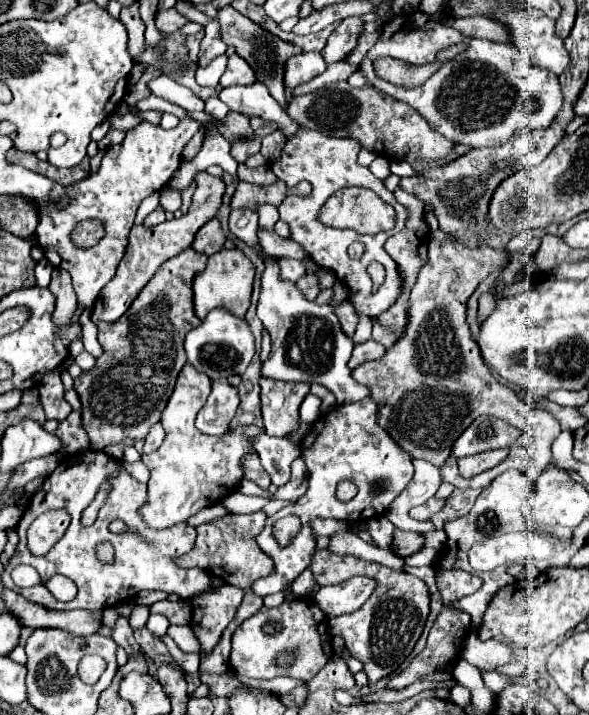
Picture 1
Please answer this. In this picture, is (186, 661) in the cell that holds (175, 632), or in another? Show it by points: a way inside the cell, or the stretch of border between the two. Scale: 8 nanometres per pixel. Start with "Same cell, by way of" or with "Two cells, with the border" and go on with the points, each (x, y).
Two cells, with the border (167, 634), (174, 639), (180, 651), (187, 654), (201, 653)

